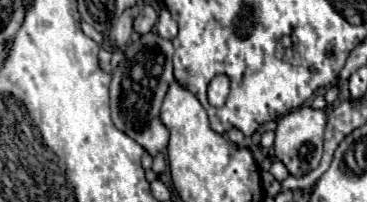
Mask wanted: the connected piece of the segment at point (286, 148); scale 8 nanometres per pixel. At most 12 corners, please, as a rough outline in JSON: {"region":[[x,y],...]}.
{"region":[[326,113],[278,119],[274,157],[292,177],[318,167]]}

